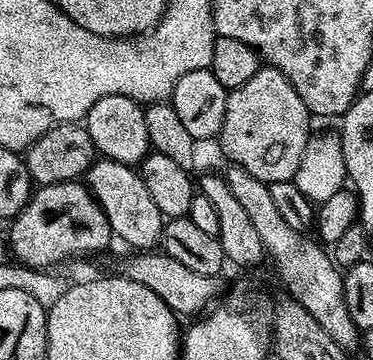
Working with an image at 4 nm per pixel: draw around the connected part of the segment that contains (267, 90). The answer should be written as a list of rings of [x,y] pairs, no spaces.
[[[266,64],[260,65],[258,72],[241,88],[230,91],[225,104],[225,120],[217,139],[218,145],[223,145],[223,154],[228,163],[245,168],[249,176],[257,176],[257,180],[265,183],[290,182],[294,179],[297,168],[301,164],[301,156],[305,152],[305,144],[313,133],[311,127],[313,115],[308,110],[305,100],[289,84],[289,80],[277,68]]]

